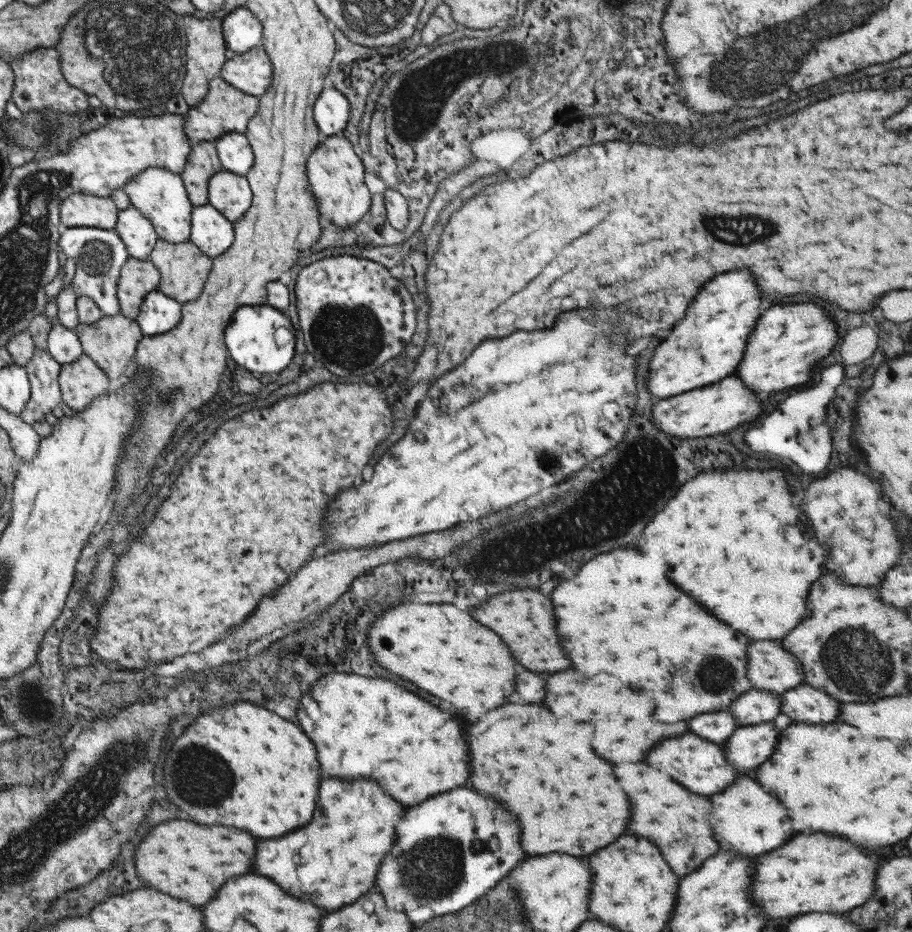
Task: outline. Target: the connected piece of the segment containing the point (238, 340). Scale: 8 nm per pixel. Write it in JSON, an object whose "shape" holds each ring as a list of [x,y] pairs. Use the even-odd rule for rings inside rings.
{"shape":[[[254,305],[238,308],[224,332],[224,342],[230,358],[250,372],[270,374],[282,372],[296,354],[294,330],[289,317],[272,305]]]}

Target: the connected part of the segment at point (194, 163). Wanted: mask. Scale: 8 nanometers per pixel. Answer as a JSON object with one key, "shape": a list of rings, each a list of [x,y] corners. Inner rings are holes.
{"shape":[[[200,141],[191,146],[181,177],[194,208],[209,203],[208,184],[210,177],[223,169],[214,142]]]}

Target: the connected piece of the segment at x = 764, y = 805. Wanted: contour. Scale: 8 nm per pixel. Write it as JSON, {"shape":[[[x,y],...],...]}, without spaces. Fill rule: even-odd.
{"shape":[[[738,778],[738,782],[728,786],[722,794],[712,796],[710,816],[712,816],[714,836],[720,842],[722,850],[732,848],[736,852],[756,856],[780,848],[794,836],[794,830],[790,828],[792,822],[788,810],[772,794],[768,794],[758,782],[750,778]]]}

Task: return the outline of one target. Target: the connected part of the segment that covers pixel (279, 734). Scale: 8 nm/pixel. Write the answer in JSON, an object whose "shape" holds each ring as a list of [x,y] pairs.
{"shape":[[[238,702],[236,706],[224,705],[224,708],[210,708],[203,712],[190,728],[166,750],[162,762],[164,788],[168,800],[184,812],[190,814],[194,822],[200,824],[222,824],[248,830],[260,838],[276,838],[294,828],[308,824],[316,810],[316,800],[320,794],[322,770],[316,756],[316,746],[296,724],[280,718],[278,714],[266,708]]]}

